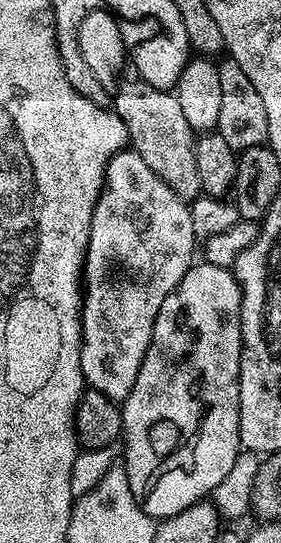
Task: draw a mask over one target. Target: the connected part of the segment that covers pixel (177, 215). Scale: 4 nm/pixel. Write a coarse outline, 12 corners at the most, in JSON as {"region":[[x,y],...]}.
{"region":[[133,150],[104,172],[82,273],[88,388],[134,390],[198,248]]}

